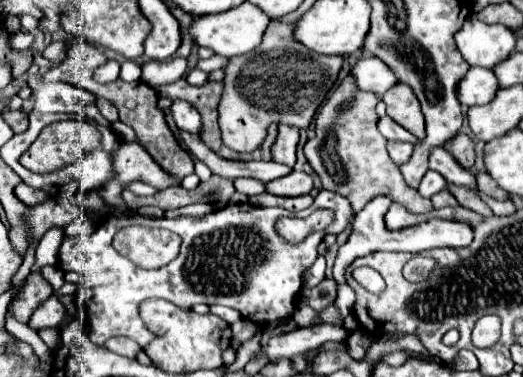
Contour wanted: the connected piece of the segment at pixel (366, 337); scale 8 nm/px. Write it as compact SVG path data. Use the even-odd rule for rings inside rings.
M354 330L354 332L350 334L350 338L346 340L346 344L348 344L348 354L350 354L352 358L356 358L356 360L364 358L368 346L372 344L372 338L374 338L374 336L368 334L366 330Z

